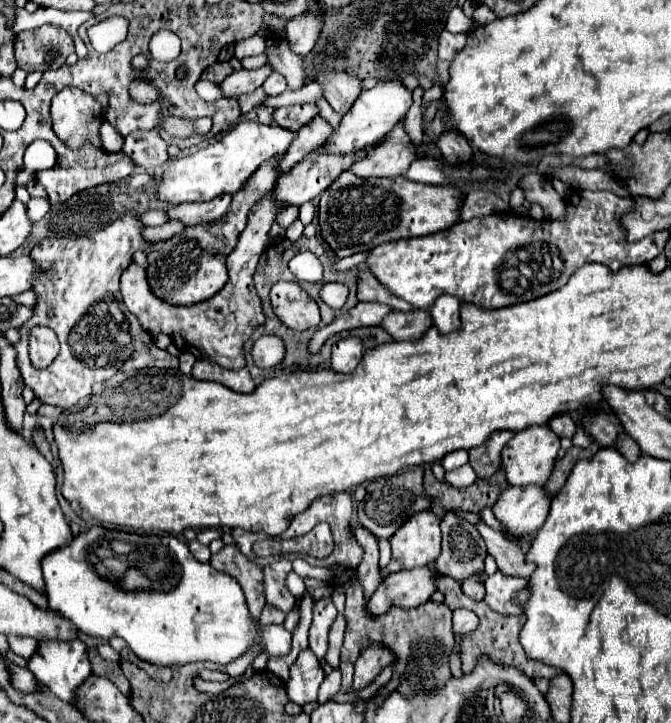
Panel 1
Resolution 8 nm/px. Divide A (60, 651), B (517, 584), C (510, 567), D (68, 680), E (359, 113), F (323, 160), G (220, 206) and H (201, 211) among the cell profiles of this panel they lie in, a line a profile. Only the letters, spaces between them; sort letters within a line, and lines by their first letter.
A D
B
C
E
F
G H

